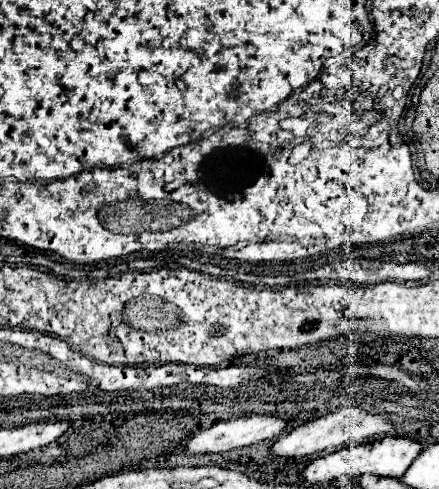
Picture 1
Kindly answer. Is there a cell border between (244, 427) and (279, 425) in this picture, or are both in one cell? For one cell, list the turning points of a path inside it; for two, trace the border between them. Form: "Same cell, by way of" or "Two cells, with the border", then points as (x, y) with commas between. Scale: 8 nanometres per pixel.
Same cell, by way of (262, 424)

